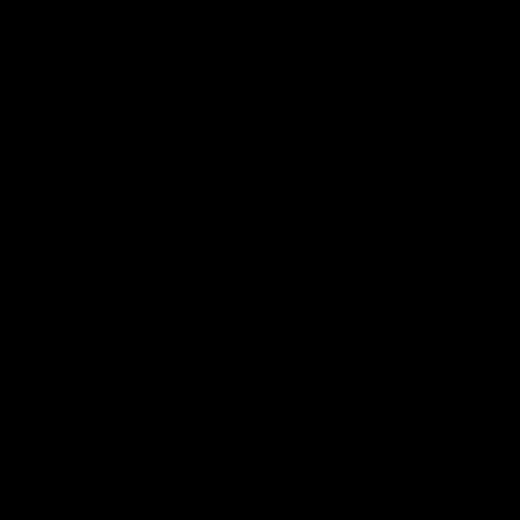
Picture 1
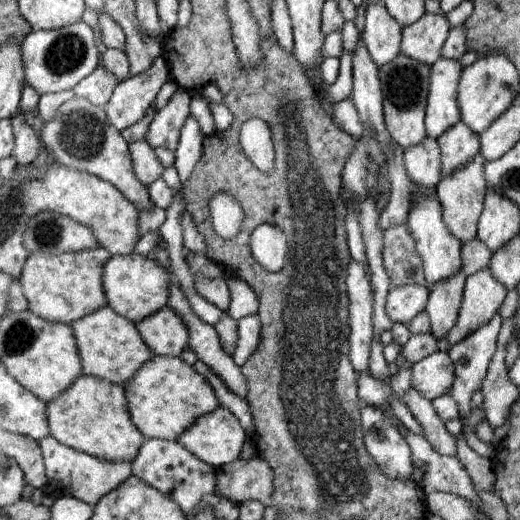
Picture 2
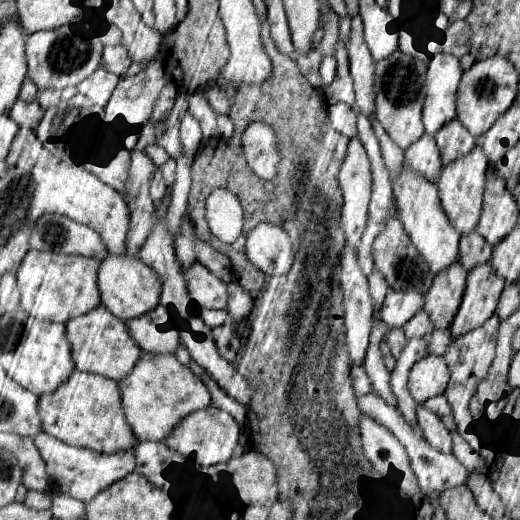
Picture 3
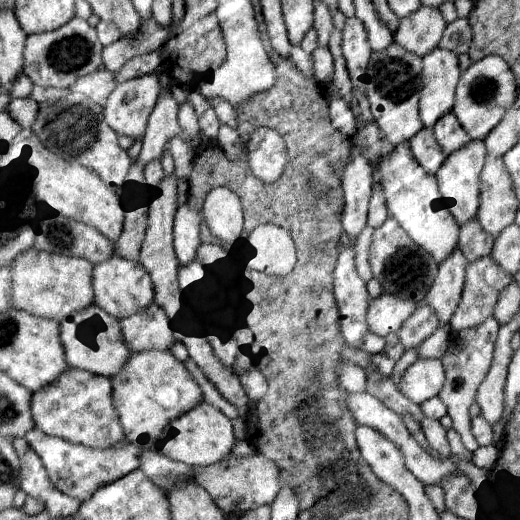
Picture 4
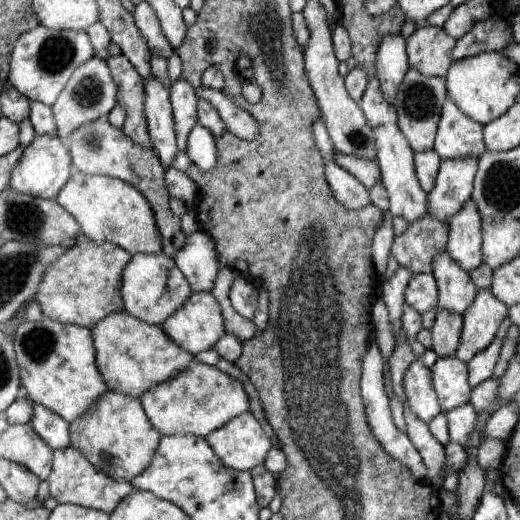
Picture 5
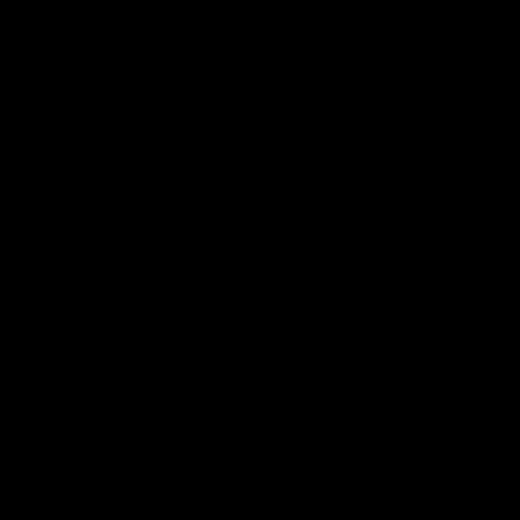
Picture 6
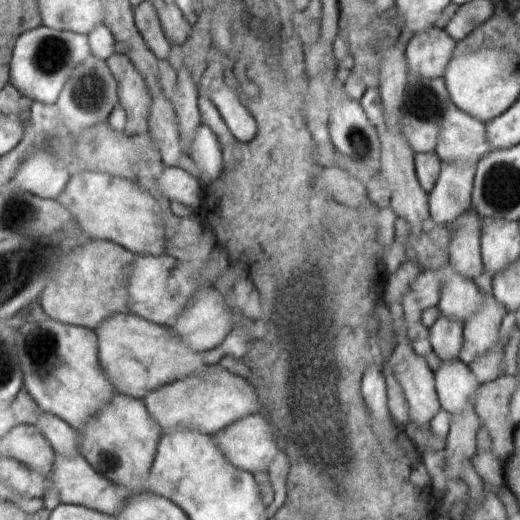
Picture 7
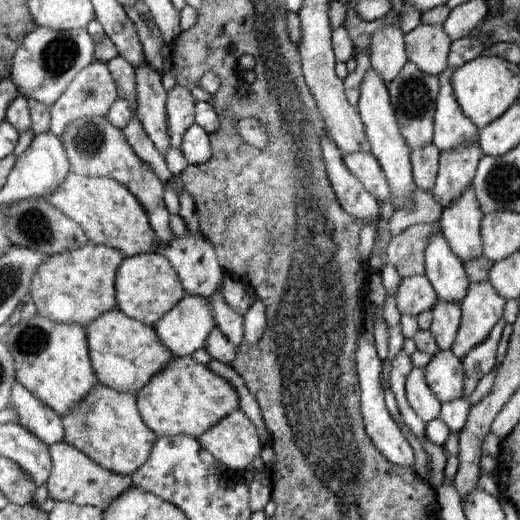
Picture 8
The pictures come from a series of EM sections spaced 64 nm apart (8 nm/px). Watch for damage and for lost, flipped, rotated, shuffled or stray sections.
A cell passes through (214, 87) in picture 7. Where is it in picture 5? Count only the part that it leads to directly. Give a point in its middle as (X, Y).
(239, 123)

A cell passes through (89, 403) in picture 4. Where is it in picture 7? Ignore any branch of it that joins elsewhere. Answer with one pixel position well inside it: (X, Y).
(121, 442)

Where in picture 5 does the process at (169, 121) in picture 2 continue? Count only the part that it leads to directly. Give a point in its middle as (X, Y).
(184, 99)

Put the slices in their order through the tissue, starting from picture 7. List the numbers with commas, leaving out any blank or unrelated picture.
7, 5, 8, 2, 3, 4

